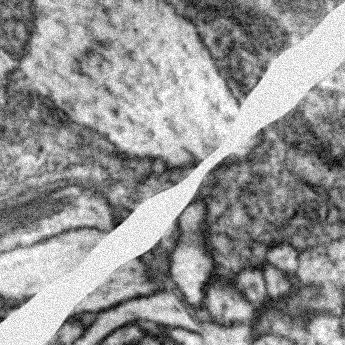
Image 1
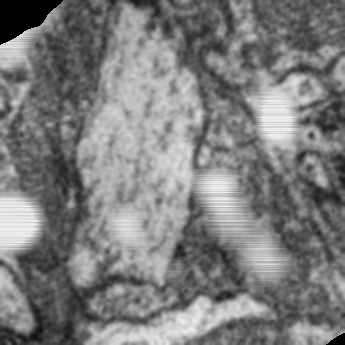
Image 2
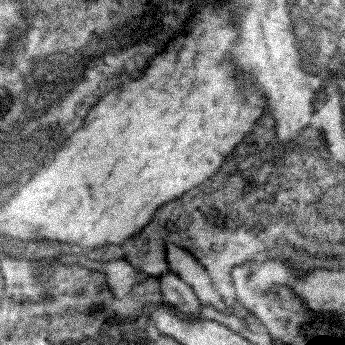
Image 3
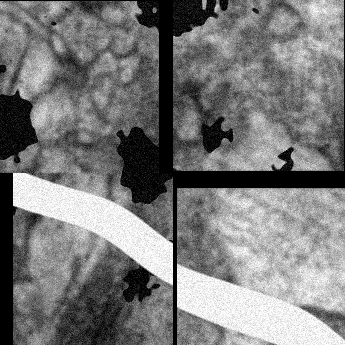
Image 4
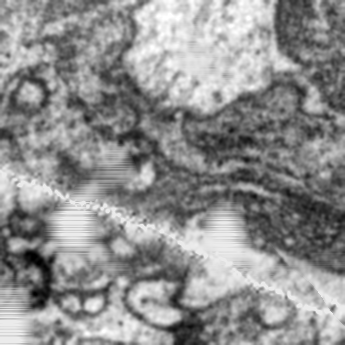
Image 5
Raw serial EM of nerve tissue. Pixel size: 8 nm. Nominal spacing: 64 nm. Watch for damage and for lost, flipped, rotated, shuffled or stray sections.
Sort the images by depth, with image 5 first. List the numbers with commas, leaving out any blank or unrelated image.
5, 4, 1, 3, 2

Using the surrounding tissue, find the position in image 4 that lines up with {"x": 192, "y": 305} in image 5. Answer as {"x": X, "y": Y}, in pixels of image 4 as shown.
{"x": 47, "y": 142}

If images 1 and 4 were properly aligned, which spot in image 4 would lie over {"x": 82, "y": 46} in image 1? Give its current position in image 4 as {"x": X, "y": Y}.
{"x": 297, "y": 269}

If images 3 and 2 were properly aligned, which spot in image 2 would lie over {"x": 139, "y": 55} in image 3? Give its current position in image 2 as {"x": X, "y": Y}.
{"x": 49, "y": 223}

